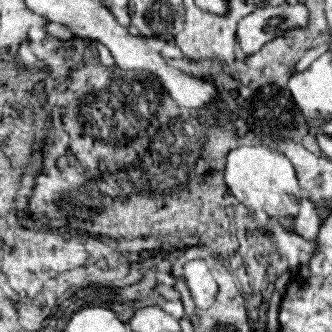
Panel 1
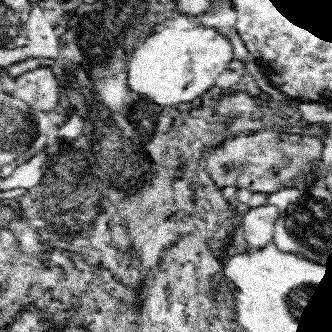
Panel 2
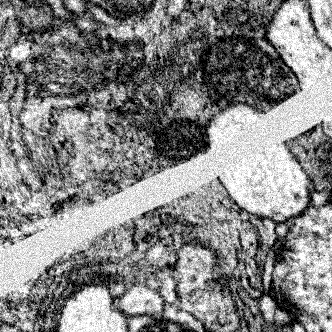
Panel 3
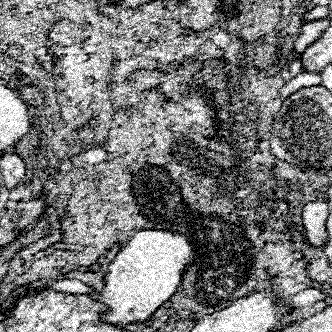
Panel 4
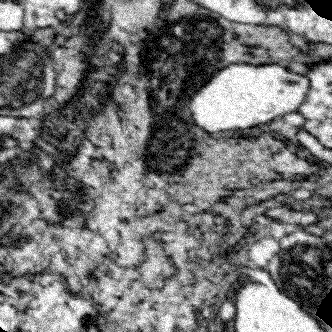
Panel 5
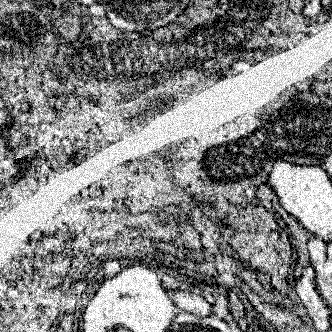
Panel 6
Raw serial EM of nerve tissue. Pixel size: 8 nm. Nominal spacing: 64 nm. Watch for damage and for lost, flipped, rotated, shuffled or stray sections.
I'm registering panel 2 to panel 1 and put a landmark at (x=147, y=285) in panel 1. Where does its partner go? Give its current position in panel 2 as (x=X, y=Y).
(x=220, y=221)

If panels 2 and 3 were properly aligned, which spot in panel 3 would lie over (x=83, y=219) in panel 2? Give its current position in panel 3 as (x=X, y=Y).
(x=54, y=89)

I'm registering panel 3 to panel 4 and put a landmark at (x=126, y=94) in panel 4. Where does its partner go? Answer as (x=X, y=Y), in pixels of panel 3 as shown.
(x=69, y=154)

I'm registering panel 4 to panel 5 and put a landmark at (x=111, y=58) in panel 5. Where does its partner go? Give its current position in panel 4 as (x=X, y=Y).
(x=259, y=216)

